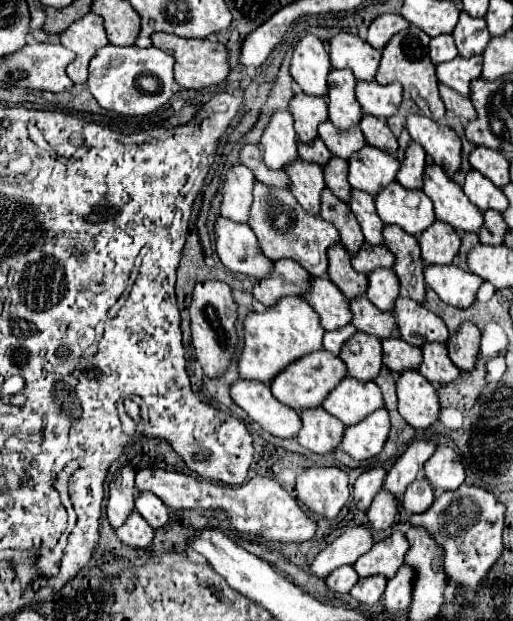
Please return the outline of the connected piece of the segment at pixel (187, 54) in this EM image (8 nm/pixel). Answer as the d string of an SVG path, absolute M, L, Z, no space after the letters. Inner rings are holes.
M155 33L151 39L153 39L155 47L159 47L163 51L171 51L171 55L175 57L175 81L185 89L205 89L205 87L217 85L217 83L225 81L231 73L229 59L227 59L227 47L219 41L183 39L183 37L175 37L171 33Z

